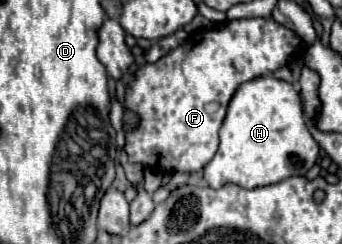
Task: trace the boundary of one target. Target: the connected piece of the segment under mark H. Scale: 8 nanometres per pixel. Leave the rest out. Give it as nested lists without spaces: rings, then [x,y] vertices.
[[[275,76],[253,78],[235,90],[219,140],[217,154],[205,166],[205,182],[211,188],[237,184],[251,190],[277,184],[289,176],[305,176],[319,156],[319,144],[303,120],[299,92],[293,84]]]

